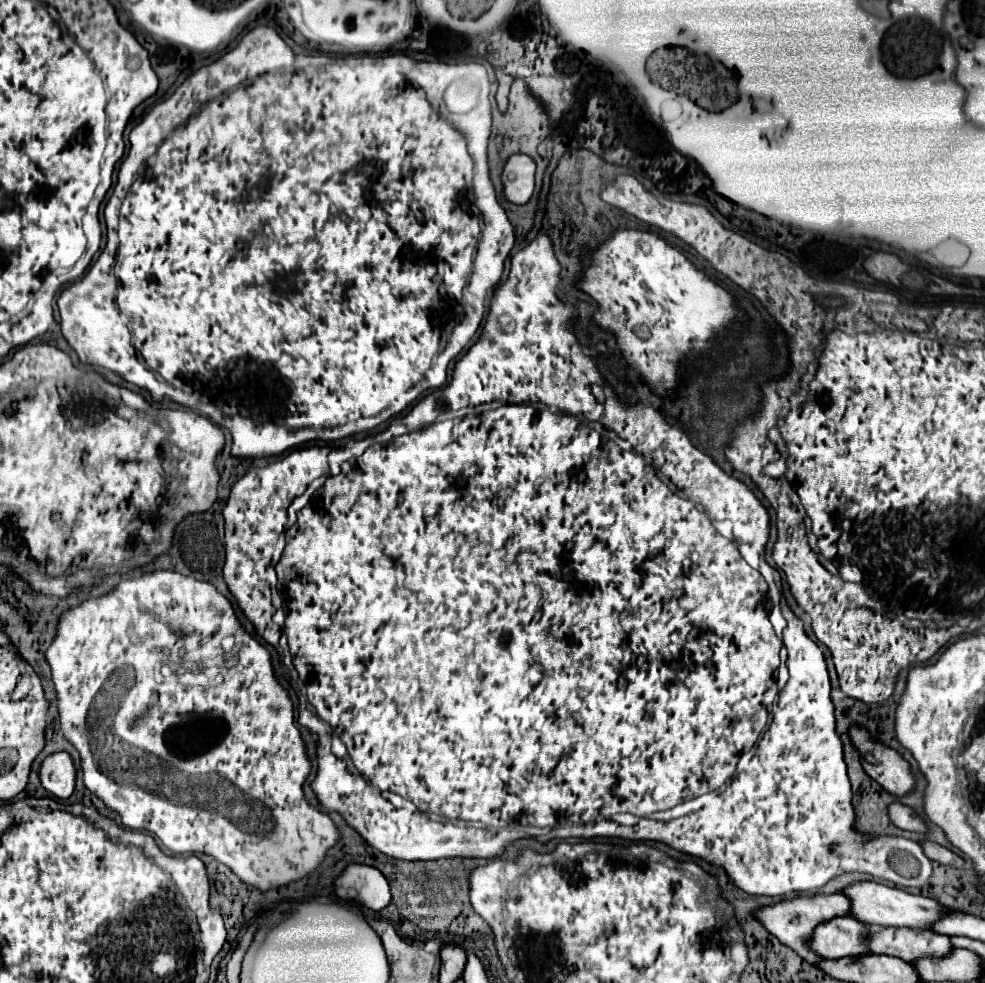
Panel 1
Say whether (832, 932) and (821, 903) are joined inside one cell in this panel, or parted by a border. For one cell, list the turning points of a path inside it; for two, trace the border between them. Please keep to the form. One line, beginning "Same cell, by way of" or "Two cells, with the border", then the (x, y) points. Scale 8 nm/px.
Two cells, with the border (822, 959), (821, 956), (812, 952), (810, 947), (812, 932), (815, 931), (819, 923), (827, 923), (828, 920), (832, 920), (836, 916), (851, 915)

